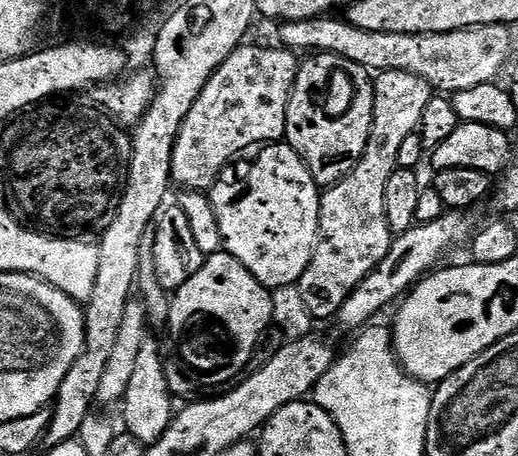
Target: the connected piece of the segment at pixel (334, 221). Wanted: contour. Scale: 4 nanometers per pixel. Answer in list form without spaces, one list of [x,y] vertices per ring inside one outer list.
[[[387,71],[376,74],[373,94],[373,126],[363,159],[359,159],[351,175],[337,185],[328,186],[321,194],[321,237],[317,240],[315,255],[299,282],[303,300],[315,319],[336,318],[355,287],[359,287],[388,255],[395,234],[387,223],[387,183],[397,169],[399,146],[407,140],[407,135],[420,130],[423,111],[435,96],[435,90],[419,75]]]

